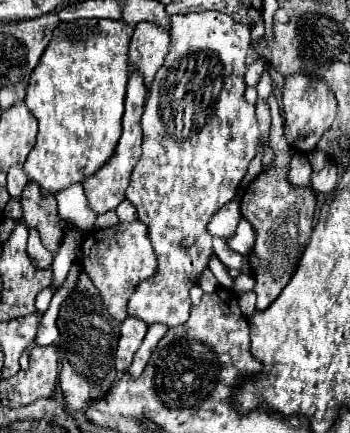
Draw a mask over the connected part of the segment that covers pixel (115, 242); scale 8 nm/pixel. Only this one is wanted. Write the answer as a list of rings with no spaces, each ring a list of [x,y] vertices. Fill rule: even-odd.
[[[135,220],[131,224],[117,224],[105,230],[93,230],[89,238],[83,242],[81,262],[91,282],[95,282],[109,314],[117,322],[123,322],[127,318],[127,300],[133,294],[135,284],[153,276],[157,258],[155,258],[151,240],[147,238],[147,226]]]

